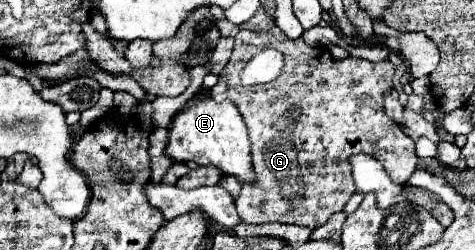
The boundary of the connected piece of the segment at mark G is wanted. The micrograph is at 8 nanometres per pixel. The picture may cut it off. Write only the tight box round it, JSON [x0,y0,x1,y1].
[210,26,418,230]

